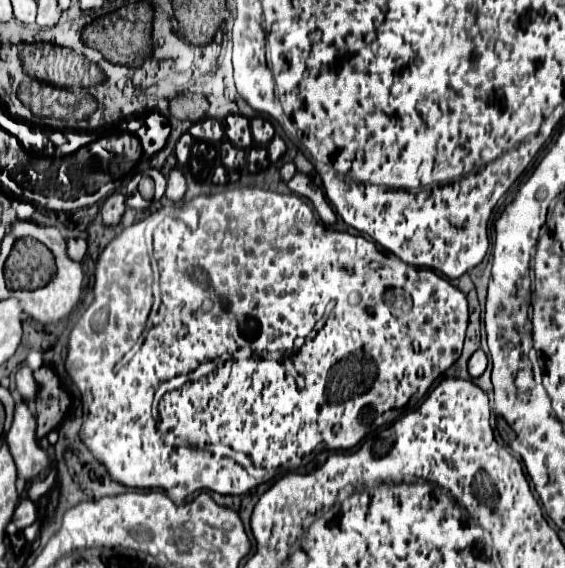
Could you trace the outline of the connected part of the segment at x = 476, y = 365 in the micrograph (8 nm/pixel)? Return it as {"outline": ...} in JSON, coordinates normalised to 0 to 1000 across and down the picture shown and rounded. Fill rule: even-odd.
{"outline":[[[844,616],[834,630],[830,630],[830,658],[837,665],[848,665],[862,648],[862,627],[855,616]]]}

